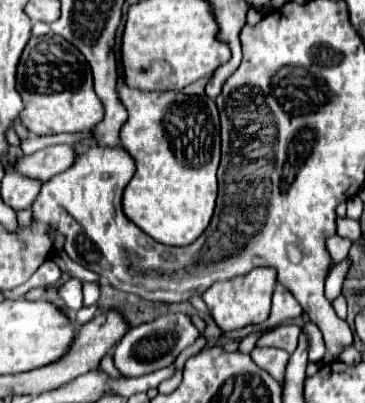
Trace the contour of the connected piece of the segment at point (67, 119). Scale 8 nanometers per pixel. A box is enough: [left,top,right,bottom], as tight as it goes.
[17,36,103,136]

